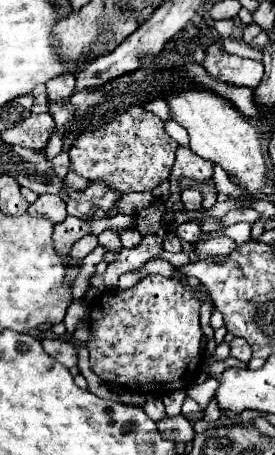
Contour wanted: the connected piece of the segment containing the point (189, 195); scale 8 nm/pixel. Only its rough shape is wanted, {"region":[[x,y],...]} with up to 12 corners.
{"region":[[186,189],[182,203],[186,211],[202,209],[202,193]]}

